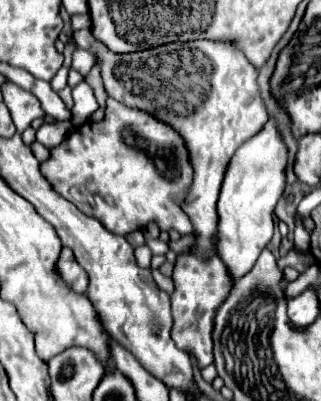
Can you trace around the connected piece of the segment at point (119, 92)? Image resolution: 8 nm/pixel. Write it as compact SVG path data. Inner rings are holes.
M92 28L76 30L72 38L78 48L94 54L110 98L172 126L186 144L194 180L188 188L182 210L188 214L194 226L194 244L188 252L178 254L172 272L172 338L180 350L196 358L198 368L204 368L212 364L212 312L216 312L216 304L220 304L220 300L224 300L232 288L232 280L212 248L212 238L218 224L216 202L220 186L234 152L246 140L256 136L268 122L256 86L258 72L232 44L196 40L174 42L130 54L116 54L92 34Z

